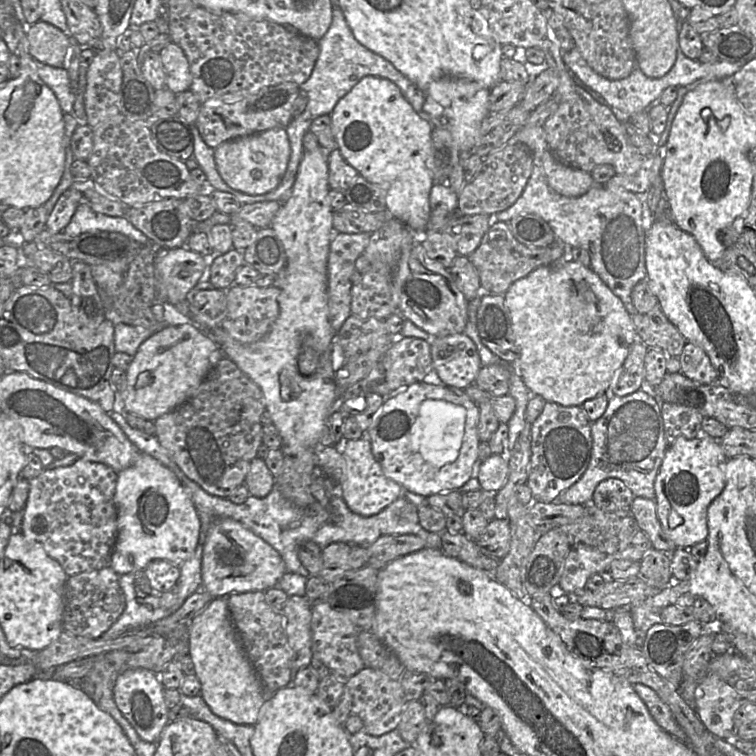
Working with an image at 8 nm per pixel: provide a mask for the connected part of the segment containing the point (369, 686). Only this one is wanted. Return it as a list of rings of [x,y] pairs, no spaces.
[[[364,667],[344,684],[342,700],[347,702],[351,714],[357,715],[363,723],[362,730],[372,736],[381,736],[397,728],[401,713],[406,701],[402,685],[399,680],[391,680],[386,674],[378,669]]]

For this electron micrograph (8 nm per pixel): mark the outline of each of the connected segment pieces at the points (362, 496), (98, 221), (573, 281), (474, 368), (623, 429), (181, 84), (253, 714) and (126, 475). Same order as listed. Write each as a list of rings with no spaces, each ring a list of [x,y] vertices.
[[[365,434],[360,439],[347,441],[343,458],[345,473],[344,480],[339,486],[339,495],[354,513],[365,517],[376,515],[403,494],[401,485],[384,474]]]
[[[79,204],[70,223],[63,230],[69,236],[79,236],[88,232],[118,232],[140,244],[150,239],[125,217],[108,216],[95,212],[86,204]]]
[[[574,260],[559,261],[555,264],[540,266],[524,278],[514,282],[505,293],[505,306],[511,320],[515,345],[519,349],[520,377],[525,386],[532,395],[541,396],[547,402],[553,402],[561,406],[581,406],[587,400],[606,393],[628,356],[633,343],[636,341],[637,333],[632,322],[632,317],[626,311],[621,300],[590,267],[586,267]]]
[[[461,333],[435,337],[430,346],[438,382],[456,390],[475,384],[482,364],[476,345],[468,336]]]
[[[642,389],[624,397],[610,396],[604,414],[591,423],[592,450],[587,469],[582,476],[553,502],[581,504],[592,502],[597,485],[608,478],[618,478],[635,497],[655,501],[654,482],[668,448],[660,402]]]
[[[171,41],[162,48],[160,57],[166,76],[166,88],[175,94],[189,90],[192,73],[183,49]]]
[[[217,597],[199,613],[191,623],[190,655],[194,664],[194,674],[201,685],[201,696],[211,711],[218,717],[235,724],[255,725],[260,708],[267,700],[262,684],[245,654],[237,631],[232,623],[226,598]]]
[[[140,452],[138,453],[136,460],[133,462],[131,466],[118,472],[114,502],[118,513],[117,539],[109,567],[111,567],[118,575],[141,572],[151,561],[158,559],[169,561],[174,565],[180,567],[185,561],[189,560],[193,556],[198,545],[200,536],[200,518],[198,516],[198,513],[190,495],[183,487],[177,476],[170,469],[168,469],[162,463],[160,463],[157,459],[155,459],[149,454]]]

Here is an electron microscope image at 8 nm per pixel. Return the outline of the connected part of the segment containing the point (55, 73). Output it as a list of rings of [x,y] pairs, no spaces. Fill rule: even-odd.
[[[38,61],[35,65],[41,80],[54,92],[63,113],[73,113],[76,92],[71,87],[66,68],[53,67]]]

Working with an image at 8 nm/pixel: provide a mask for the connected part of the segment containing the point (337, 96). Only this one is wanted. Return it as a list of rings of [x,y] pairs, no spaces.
[[[334,7],[331,25],[325,35],[317,42],[320,49],[319,56],[309,79],[303,85],[301,85],[301,90],[304,91],[308,96],[308,103],[305,110],[300,115],[296,116],[286,127],[286,132],[291,144],[291,155],[286,172],[280,184],[274,190],[265,194],[250,195],[230,187],[224,181],[217,168],[215,161],[215,150],[205,143],[196,124],[190,125],[194,136],[193,154],[196,161],[200,165],[200,168],[205,172],[208,182],[212,188],[233,194],[243,204],[272,200],[284,202],[290,195],[294,186],[298,168],[305,152],[303,146],[303,137],[308,131],[310,131],[309,129],[311,123],[318,116],[324,114],[331,115],[337,102],[365,76],[373,75],[391,80],[399,87],[403,96],[411,104],[413,109],[417,113],[422,112],[425,101],[425,93],[422,92],[405,75],[403,75],[391,62],[369,50],[357,41],[354,38],[354,35],[349,28],[340,8]]]

